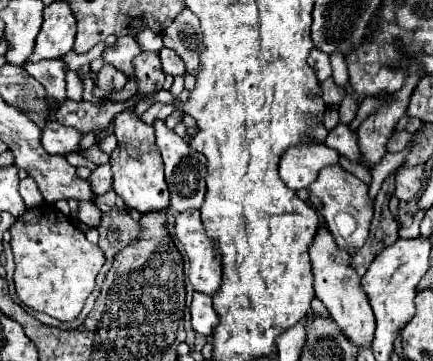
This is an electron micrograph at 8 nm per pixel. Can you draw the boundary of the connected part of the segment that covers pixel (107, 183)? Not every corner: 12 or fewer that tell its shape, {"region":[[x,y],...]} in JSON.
{"region":[[100,165],[88,179],[96,197],[112,189],[110,165]]}

